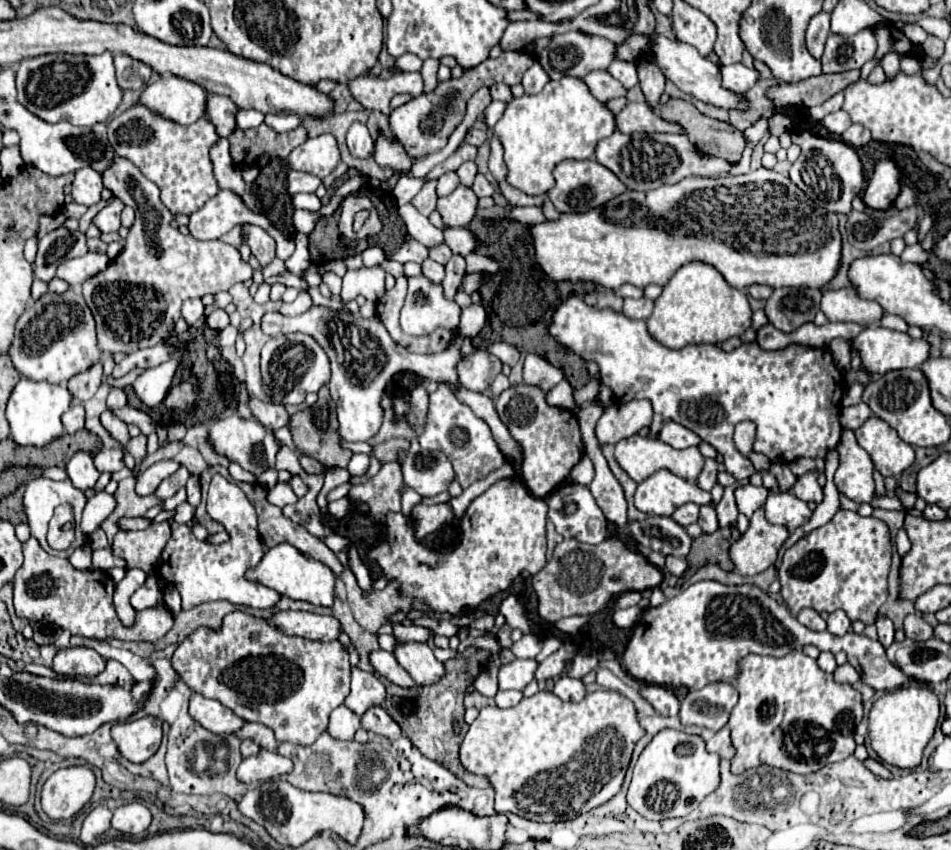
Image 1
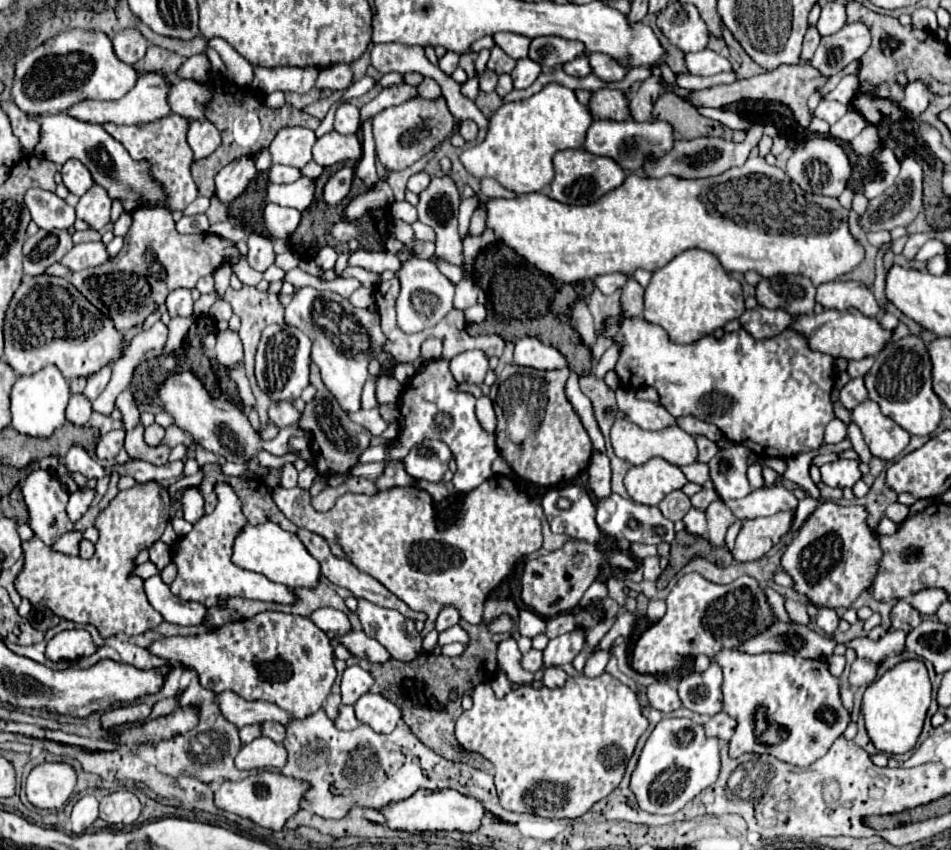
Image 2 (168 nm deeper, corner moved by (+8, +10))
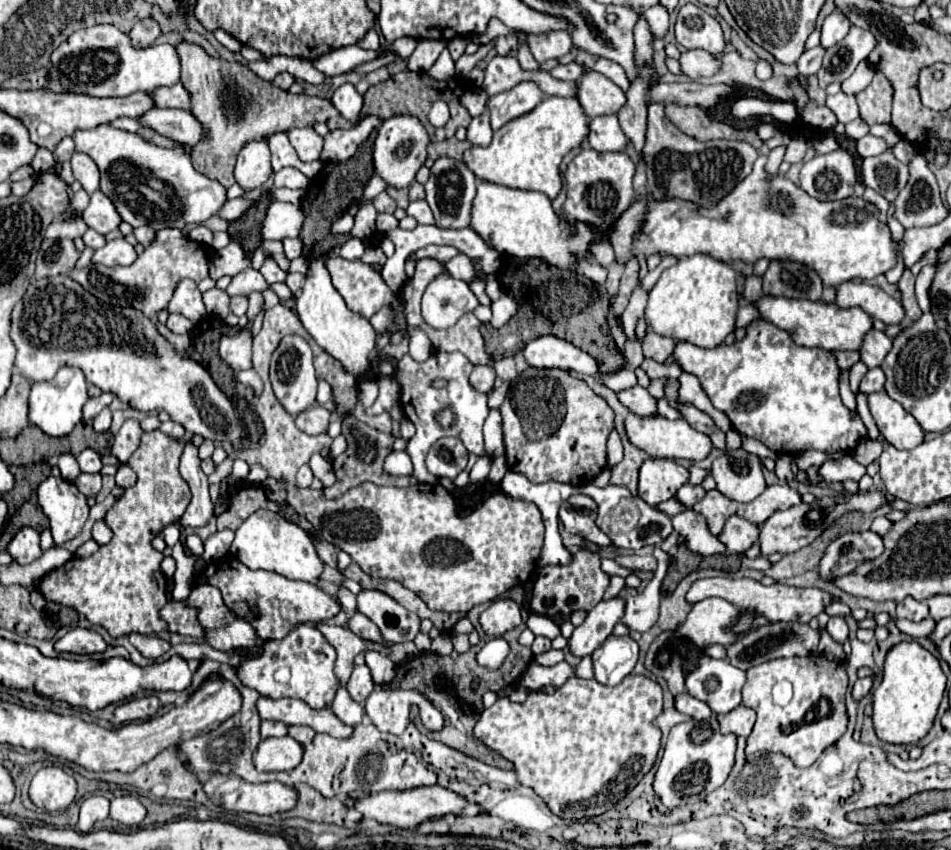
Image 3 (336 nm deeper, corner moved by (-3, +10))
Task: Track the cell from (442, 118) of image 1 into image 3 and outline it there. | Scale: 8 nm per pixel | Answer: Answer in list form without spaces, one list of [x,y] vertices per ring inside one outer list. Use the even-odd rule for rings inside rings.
[[[399,115],[399,117],[387,119],[385,123],[381,123],[379,133],[377,133],[377,139],[375,139],[375,149],[373,149],[375,173],[389,187],[395,187],[395,189],[409,187],[415,181],[417,169],[427,159],[427,145],[429,145],[427,131],[411,115]]]

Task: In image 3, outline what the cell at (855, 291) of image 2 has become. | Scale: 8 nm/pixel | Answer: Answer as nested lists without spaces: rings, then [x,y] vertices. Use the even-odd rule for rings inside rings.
[[[847,281],[839,285],[837,303],[841,303],[841,307],[861,307],[867,315],[883,321],[885,325],[901,323],[905,319],[905,309],[901,301],[863,281]]]

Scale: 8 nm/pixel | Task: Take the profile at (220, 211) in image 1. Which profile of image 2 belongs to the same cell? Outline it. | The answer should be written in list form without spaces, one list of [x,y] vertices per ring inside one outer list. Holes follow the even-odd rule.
[[[240,157],[228,163],[220,173],[216,175],[216,197],[220,203],[230,205],[250,183],[250,179],[256,175],[254,161],[250,157]]]

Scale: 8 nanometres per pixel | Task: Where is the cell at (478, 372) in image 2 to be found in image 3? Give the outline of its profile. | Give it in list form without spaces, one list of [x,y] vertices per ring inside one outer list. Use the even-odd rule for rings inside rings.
[[[477,365],[477,367],[473,367],[469,383],[471,383],[473,389],[477,389],[481,393],[489,393],[493,389],[493,383],[495,383],[495,371],[493,371],[493,367],[489,367],[489,365]]]

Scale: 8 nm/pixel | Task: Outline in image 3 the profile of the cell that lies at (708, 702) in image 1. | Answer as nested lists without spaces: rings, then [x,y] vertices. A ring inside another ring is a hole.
[[[701,657],[697,669],[685,675],[685,689],[695,699],[709,703],[715,713],[729,713],[741,705],[745,673],[727,661]]]

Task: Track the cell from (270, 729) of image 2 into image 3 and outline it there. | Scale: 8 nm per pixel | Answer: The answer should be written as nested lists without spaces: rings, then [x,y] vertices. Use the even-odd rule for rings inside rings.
[[[289,727],[289,735],[295,739],[295,741],[299,741],[301,745],[307,745],[309,741],[313,741],[313,737],[317,735],[311,727]]]

